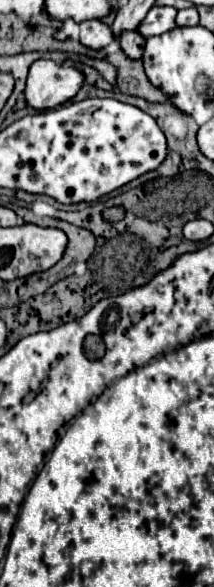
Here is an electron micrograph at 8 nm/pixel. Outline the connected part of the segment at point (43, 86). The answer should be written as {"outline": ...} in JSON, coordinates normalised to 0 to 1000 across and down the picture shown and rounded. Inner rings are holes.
{"outline":[[[178,101],[140,111],[121,138],[121,172],[178,189],[252,186],[327,172],[383,148],[393,124],[355,114]]]}

